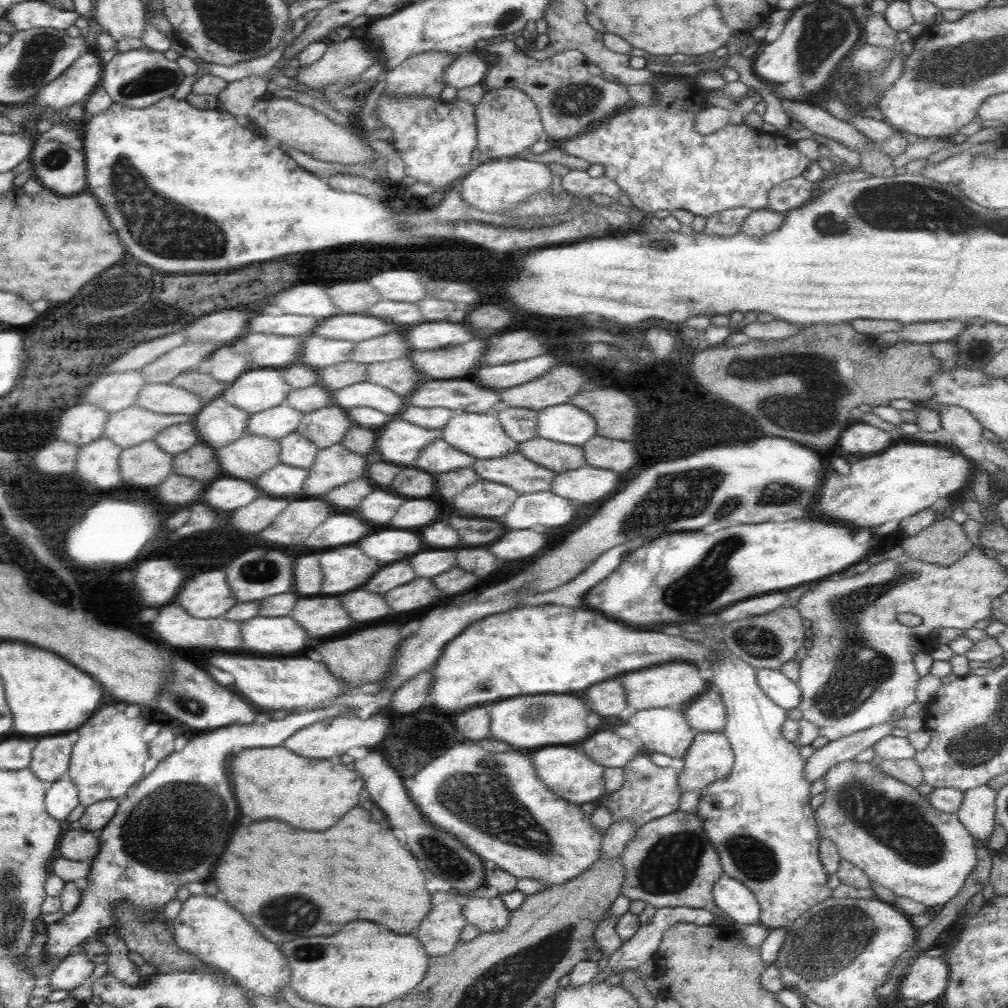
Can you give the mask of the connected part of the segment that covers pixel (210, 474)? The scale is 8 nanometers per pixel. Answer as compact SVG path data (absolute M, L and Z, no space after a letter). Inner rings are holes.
M199 442L184 452L173 456L171 472L197 480L215 480L219 466L214 449Z

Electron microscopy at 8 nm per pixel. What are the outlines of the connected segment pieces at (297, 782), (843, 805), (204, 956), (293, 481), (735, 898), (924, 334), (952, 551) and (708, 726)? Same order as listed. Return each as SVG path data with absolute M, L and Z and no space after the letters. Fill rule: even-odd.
M286 748L241 750L229 758L229 778L237 808L251 820L277 820L297 830L327 830L357 804L361 778L341 762L303 758Z
M875 759L870 762L857 762L855 760L845 760L837 762L835 766L829 767L829 770L823 774L823 802L814 811L815 825L817 825L817 836L819 840L823 838L833 841L833 845L837 847L839 858L845 860L849 864L861 870L862 874L871 882L891 891L895 897L905 898L913 902L920 903L923 907L934 907L936 905L943 905L948 902L959 890L967 877L967 874L973 870L976 864L975 847L977 841L971 837L969 832L963 828L963 825L957 820L955 813L945 814L935 810L928 802L926 796L917 792L915 787L899 782L891 776L883 774L877 766L875 766Z
M190 895L182 904L179 914L168 922L173 941L178 948L197 957L203 964L211 966L214 970L223 972L234 979L234 982L243 989L253 991L254 994L270 998L279 996L278 991L283 986L289 986L289 966L285 956L281 954L277 944L267 942L251 924L247 924L237 910L219 902L211 896Z
M283 463L275 464L259 476L259 484L255 482L255 487L258 487L259 492L265 492L269 496L297 494L306 474L306 469L293 468Z
M722 875L713 884L711 897L714 906L734 924L758 924L759 906L741 882Z
M969 320L963 322L915 322L915 324L903 325L898 336L899 340L917 345L929 345L932 342L945 342L959 334L959 330L965 328Z
M947 513L914 536L904 538L899 546L907 557L937 566L949 566L975 548L967 540L963 527Z
M706 685L704 692L682 708L687 724L696 733L722 732L725 726L725 707L715 688Z

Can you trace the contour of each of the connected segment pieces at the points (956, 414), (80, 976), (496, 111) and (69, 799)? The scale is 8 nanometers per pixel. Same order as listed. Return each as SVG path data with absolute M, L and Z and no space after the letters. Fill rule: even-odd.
M940 406L940 408L941 412L938 415L941 429L951 437L956 450L973 446L980 440L983 428L971 414L955 406Z
M73 951L57 962L55 969L43 981L49 984L51 990L73 990L85 982L94 965L86 954Z
M519 89L485 90L480 102L473 107L473 112L475 114L476 148L479 150L479 163L527 152L534 142L544 138L542 121L535 104Z
M67 772L63 773L55 782L50 782L45 791L45 812L59 822L78 805L77 789L71 783Z

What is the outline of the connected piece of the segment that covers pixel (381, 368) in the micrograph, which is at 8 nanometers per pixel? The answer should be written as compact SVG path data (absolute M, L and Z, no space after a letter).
M409 358L375 362L365 366L365 382L387 388L399 396L409 398L422 381Z

